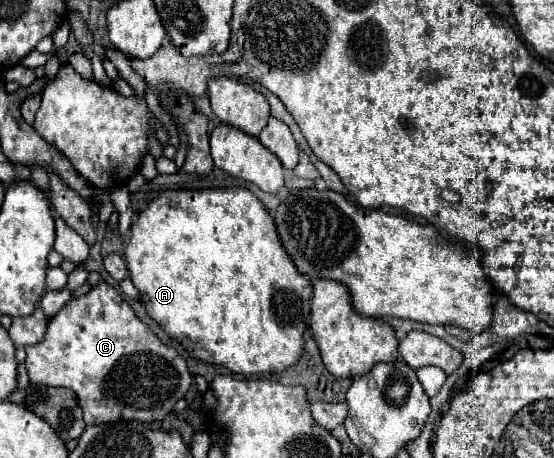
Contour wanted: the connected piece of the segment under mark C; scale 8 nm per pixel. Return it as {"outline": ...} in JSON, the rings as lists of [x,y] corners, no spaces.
{"outline":[[[104,281],[94,285],[86,295],[66,303],[58,315],[48,319],[44,339],[24,349],[30,381],[72,389],[80,399],[86,425],[116,419],[162,421],[192,383],[186,361],[178,351],[164,345],[134,315],[120,293]]]}

